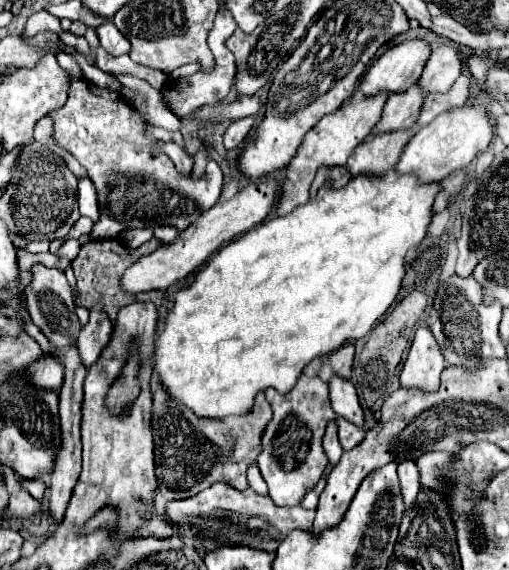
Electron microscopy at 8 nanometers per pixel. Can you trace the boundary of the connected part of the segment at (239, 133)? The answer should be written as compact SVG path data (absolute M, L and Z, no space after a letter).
M244 117L244 119L236 119L230 123L230 127L226 129L224 133L224 147L230 151L230 149L236 149L244 137L248 135L248 131L252 129L254 125L254 117Z

